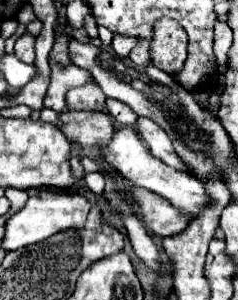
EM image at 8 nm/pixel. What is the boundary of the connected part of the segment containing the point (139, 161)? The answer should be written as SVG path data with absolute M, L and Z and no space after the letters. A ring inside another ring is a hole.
M115 128L113 138L109 144L99 148L103 160L117 172L121 174L125 180L129 180L133 186L151 190L163 198L167 198L173 206L177 206L183 212L189 214L199 214L205 206L209 206L209 196L205 194L205 186L203 180L193 178L187 172L179 172L173 170L171 166L167 166L165 162L161 162L159 158L153 158L153 154L149 154L149 148L141 142L139 134L133 128Z

